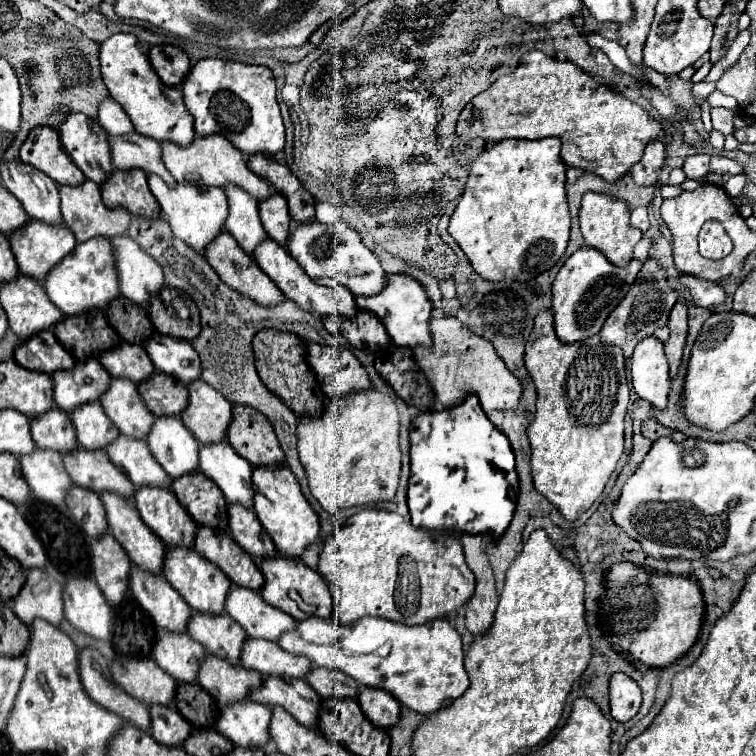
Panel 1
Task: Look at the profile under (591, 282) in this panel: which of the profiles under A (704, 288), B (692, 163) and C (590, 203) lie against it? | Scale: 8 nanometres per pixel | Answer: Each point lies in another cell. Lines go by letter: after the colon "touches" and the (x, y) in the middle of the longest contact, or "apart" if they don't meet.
A: apart
B: apart
C: touches (606, 258)

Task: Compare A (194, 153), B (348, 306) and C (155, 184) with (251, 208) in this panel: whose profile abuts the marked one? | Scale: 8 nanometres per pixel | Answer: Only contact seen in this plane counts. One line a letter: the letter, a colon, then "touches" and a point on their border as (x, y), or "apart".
A: touches (244, 191)
B: touches (258, 246)
C: touches (228, 208)

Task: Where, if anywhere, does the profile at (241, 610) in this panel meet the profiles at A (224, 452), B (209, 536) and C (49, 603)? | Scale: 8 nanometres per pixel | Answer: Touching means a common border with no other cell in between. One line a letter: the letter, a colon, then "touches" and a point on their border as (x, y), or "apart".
A: apart
B: touches (245, 587)
C: apart

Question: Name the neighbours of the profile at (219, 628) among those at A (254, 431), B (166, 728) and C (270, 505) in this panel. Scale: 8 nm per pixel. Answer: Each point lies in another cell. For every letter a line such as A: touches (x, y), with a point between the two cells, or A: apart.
A: apart
B: apart
C: apart

